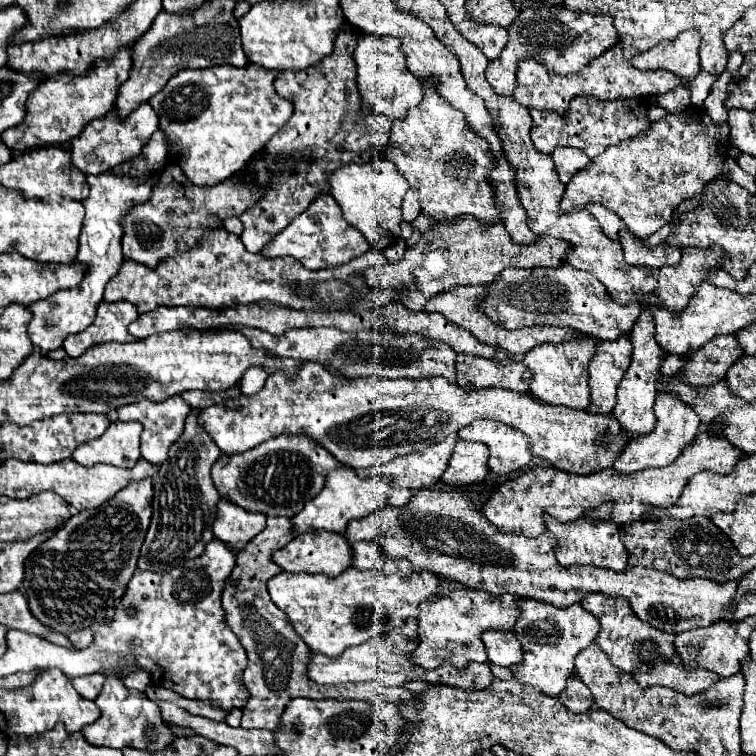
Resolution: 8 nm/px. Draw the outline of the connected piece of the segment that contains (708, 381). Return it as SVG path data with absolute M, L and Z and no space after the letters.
M734 334L716 336L702 348L686 352L684 366L670 378L684 382L690 388L708 388L718 384L740 356L744 356L744 352Z

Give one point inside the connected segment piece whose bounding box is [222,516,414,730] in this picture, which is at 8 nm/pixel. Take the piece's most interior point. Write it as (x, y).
(277, 670)

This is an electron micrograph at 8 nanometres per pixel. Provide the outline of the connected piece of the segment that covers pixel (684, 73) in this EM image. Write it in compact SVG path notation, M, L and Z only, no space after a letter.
M682 32L672 42L662 42L654 46L652 50L640 54L634 58L634 66L640 70L654 70L654 68L666 68L670 72L676 72L684 80L692 80L698 74L698 44L700 36L698 32Z

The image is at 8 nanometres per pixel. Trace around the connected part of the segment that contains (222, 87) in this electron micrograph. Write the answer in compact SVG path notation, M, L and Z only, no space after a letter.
M258 64L246 68L206 68L206 70L182 70L168 80L168 84L150 98L160 118L160 130L166 134L170 144L170 162L180 166L186 178L194 186L214 186L230 178L234 172L246 166L246 162L288 122L292 116L292 104L282 100L274 86L274 72Z

